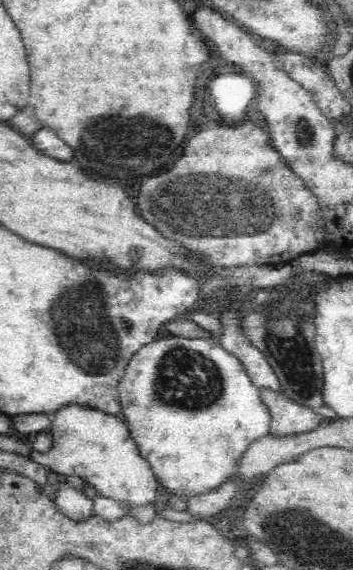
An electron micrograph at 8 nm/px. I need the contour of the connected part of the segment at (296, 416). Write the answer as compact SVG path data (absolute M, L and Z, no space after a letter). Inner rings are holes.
M263 387L260 396L271 414L269 433L275 437L307 433L317 429L326 420L310 407L289 399L281 389L273 391Z

